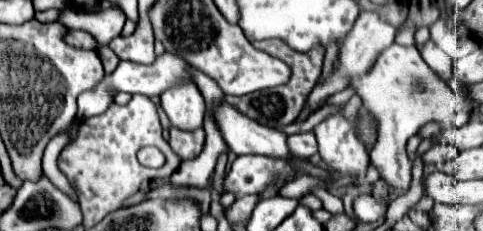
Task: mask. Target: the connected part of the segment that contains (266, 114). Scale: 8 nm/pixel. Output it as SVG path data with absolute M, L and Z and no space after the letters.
M266 39L266 41L256 41L252 43L256 49L260 51L266 51L268 55L272 57L278 57L282 61L294 61L294 81L286 83L284 87L274 87L274 89L264 89L264 91L254 91L254 93L248 93L248 95L242 95L242 97L232 97L228 95L226 97L226 103L230 103L232 107L236 107L242 115L262 123L262 125L268 125L268 127L278 127L278 125L288 125L288 123L294 123L300 115L300 111L304 109L306 101L308 101L308 95L312 91L314 85L318 81L318 75L322 71L322 61L324 61L324 53L322 51L310 51L308 55L304 53L298 53L298 51L292 51L290 47L284 47L284 43L280 43L278 39Z

